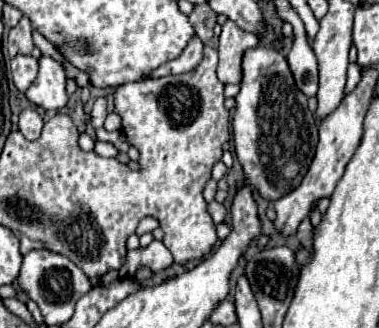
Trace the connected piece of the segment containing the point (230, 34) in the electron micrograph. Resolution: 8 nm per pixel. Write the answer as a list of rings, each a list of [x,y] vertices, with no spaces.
[[[227,20],[219,36],[217,78],[223,84],[239,84],[241,82],[241,56],[247,48],[257,46],[257,44],[259,44],[259,36],[251,32],[243,32],[231,20]]]

